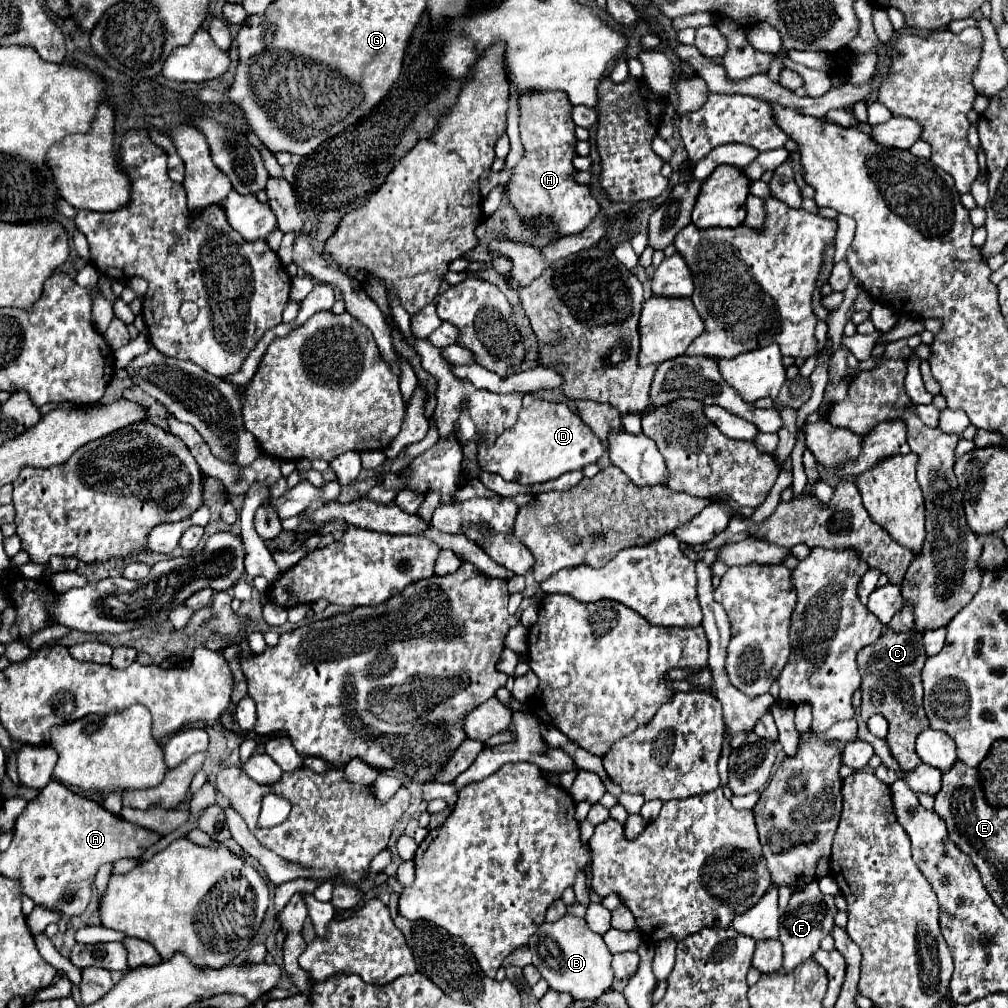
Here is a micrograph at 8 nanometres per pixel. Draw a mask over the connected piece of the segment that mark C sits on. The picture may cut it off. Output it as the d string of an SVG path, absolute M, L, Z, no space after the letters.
M911 629L911 631L885 631L875 643L867 645L857 655L857 665L861 671L861 717L869 719L871 715L879 713L887 719L889 731L887 731L887 745L891 749L891 755L899 763L901 771L909 773L923 761L915 753L915 739L921 731L929 729L929 719L923 711L923 685L921 685L921 671L927 659L925 647L921 643L923 633Z

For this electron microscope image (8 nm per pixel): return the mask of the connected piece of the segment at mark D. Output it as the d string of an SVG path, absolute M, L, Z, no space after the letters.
M533 401L531 407L521 409L517 423L505 429L493 447L477 443L477 459L483 471L499 473L505 481L521 485L535 485L557 479L563 473L583 469L589 463L597 463L605 447L599 437L575 415L565 403Z

